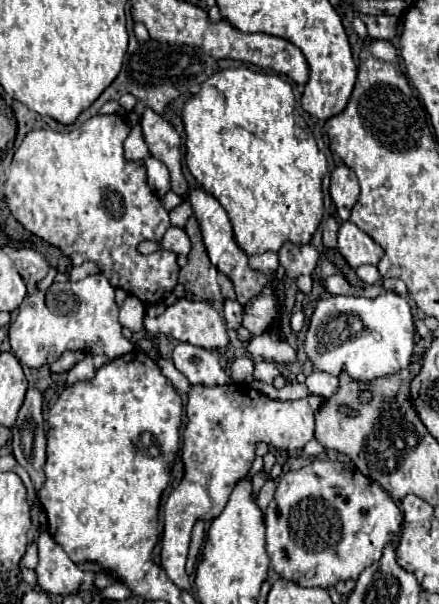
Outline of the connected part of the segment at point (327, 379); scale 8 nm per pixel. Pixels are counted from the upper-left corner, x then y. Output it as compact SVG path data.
M313 371L309 377L307 377L307 387L311 393L315 395L321 395L321 397L333 397L339 389L339 379L335 375L329 375L329 373L321 373L321 371Z

